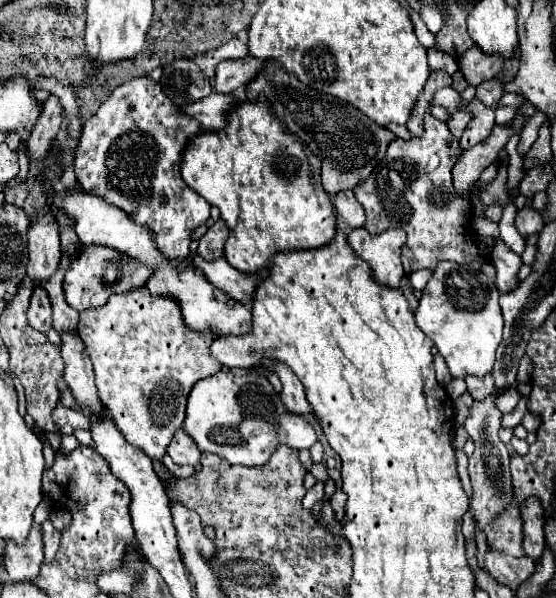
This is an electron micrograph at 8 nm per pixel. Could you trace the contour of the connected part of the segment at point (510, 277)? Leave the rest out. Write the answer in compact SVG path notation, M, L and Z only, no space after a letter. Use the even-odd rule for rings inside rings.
M501 237L495 239L495 247L493 247L493 255L491 255L491 263L497 269L497 279L495 285L499 287L501 293L511 291L519 285L517 281L517 271L521 267L521 257L517 253L513 253Z

